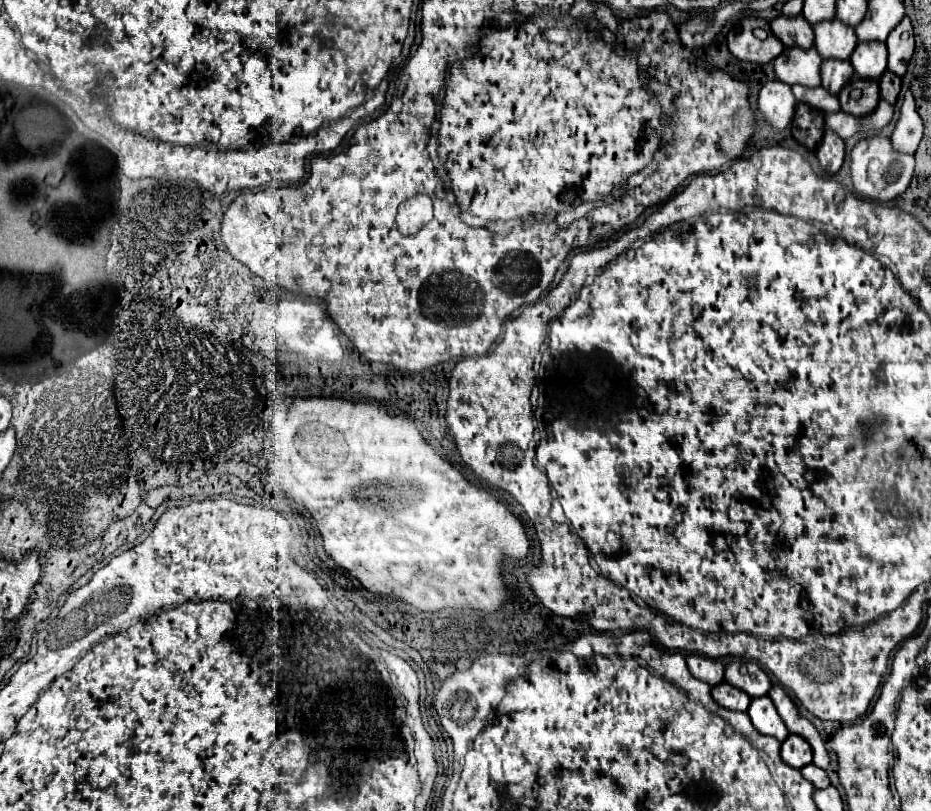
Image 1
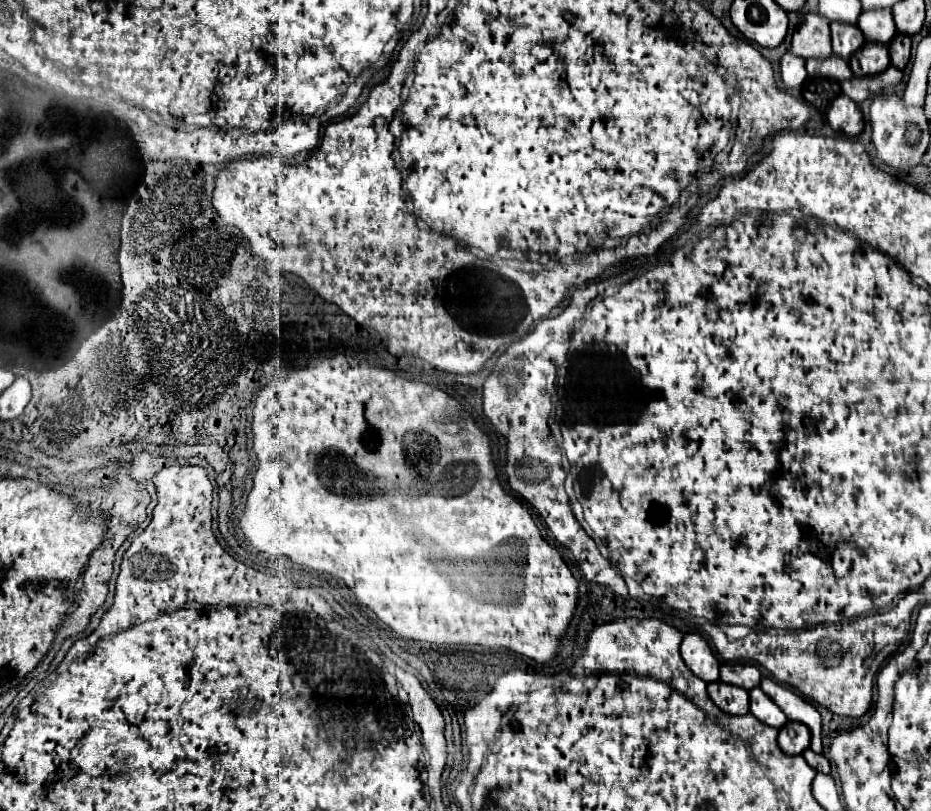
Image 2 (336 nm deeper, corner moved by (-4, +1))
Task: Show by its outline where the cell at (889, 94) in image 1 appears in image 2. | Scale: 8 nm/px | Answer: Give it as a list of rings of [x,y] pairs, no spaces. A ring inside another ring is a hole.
[[[897,33],[889,41],[889,55],[891,55],[891,63],[897,69],[905,69],[909,55],[911,55],[911,37],[905,35],[905,33]]]

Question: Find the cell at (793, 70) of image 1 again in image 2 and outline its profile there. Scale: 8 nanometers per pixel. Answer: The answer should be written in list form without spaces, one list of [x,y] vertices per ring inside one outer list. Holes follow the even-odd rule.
[[[807,13],[797,31],[793,33],[791,51],[795,55],[801,55],[803,59],[829,57],[833,51],[827,19],[819,13]]]

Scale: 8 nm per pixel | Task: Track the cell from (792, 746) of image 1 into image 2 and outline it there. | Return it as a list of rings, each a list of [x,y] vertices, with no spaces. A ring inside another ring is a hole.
[[[787,721],[785,727],[779,729],[777,743],[787,755],[801,755],[809,749],[809,729],[797,721]]]

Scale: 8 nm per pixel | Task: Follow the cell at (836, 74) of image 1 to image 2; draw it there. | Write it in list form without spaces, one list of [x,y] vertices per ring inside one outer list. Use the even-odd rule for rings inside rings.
[[[831,23],[831,37],[833,37],[833,53],[841,55],[843,59],[849,59],[861,43],[865,43],[865,37],[857,25],[849,23]]]

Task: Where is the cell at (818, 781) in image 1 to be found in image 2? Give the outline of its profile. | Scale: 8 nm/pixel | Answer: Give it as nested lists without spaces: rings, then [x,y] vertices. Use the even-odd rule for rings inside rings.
[[[807,749],[807,751],[803,753],[803,757],[805,757],[805,761],[807,761],[815,771],[819,771],[819,773],[829,773],[829,761],[827,761],[823,755],[813,753],[811,749]]]

